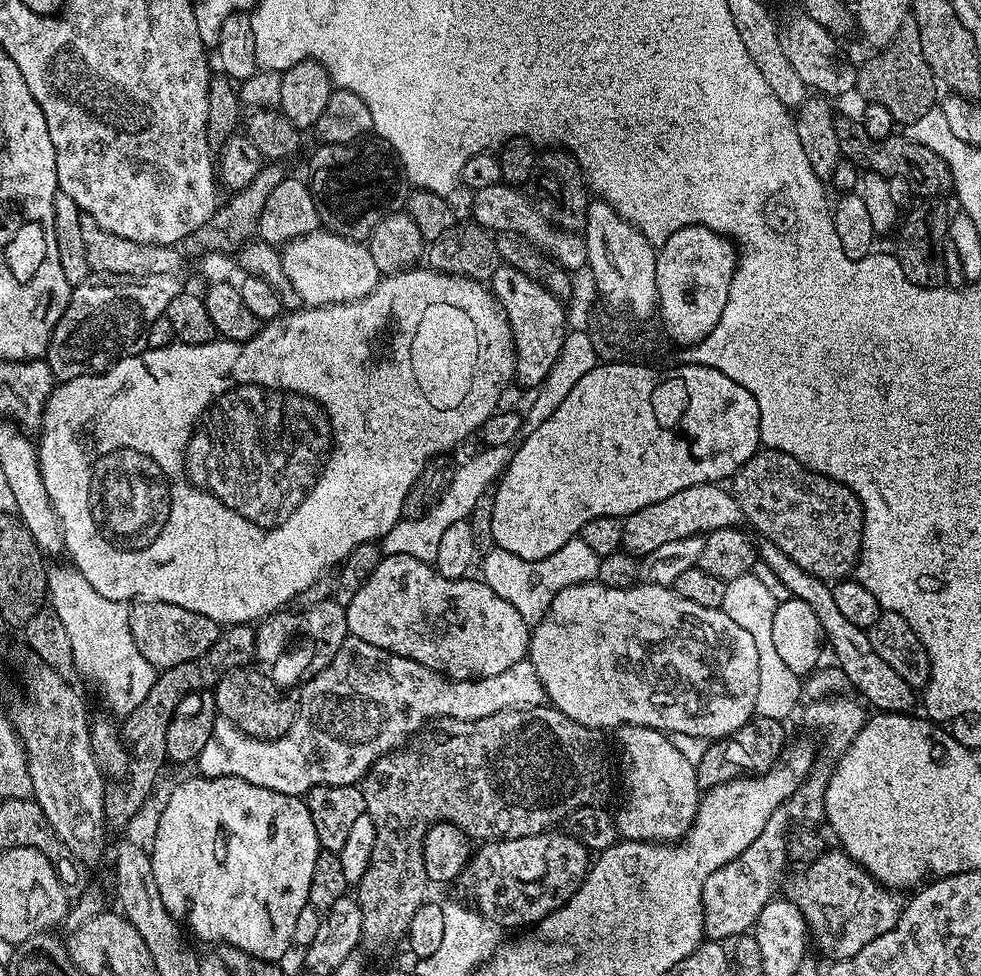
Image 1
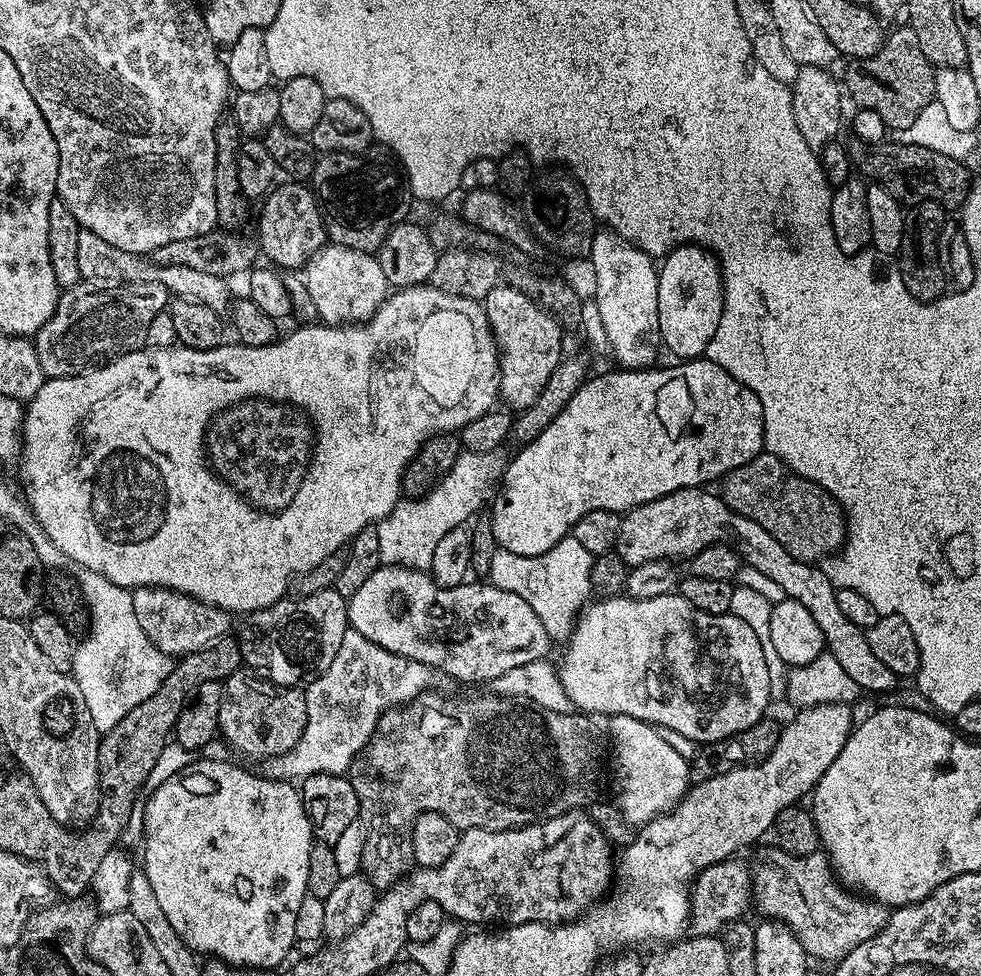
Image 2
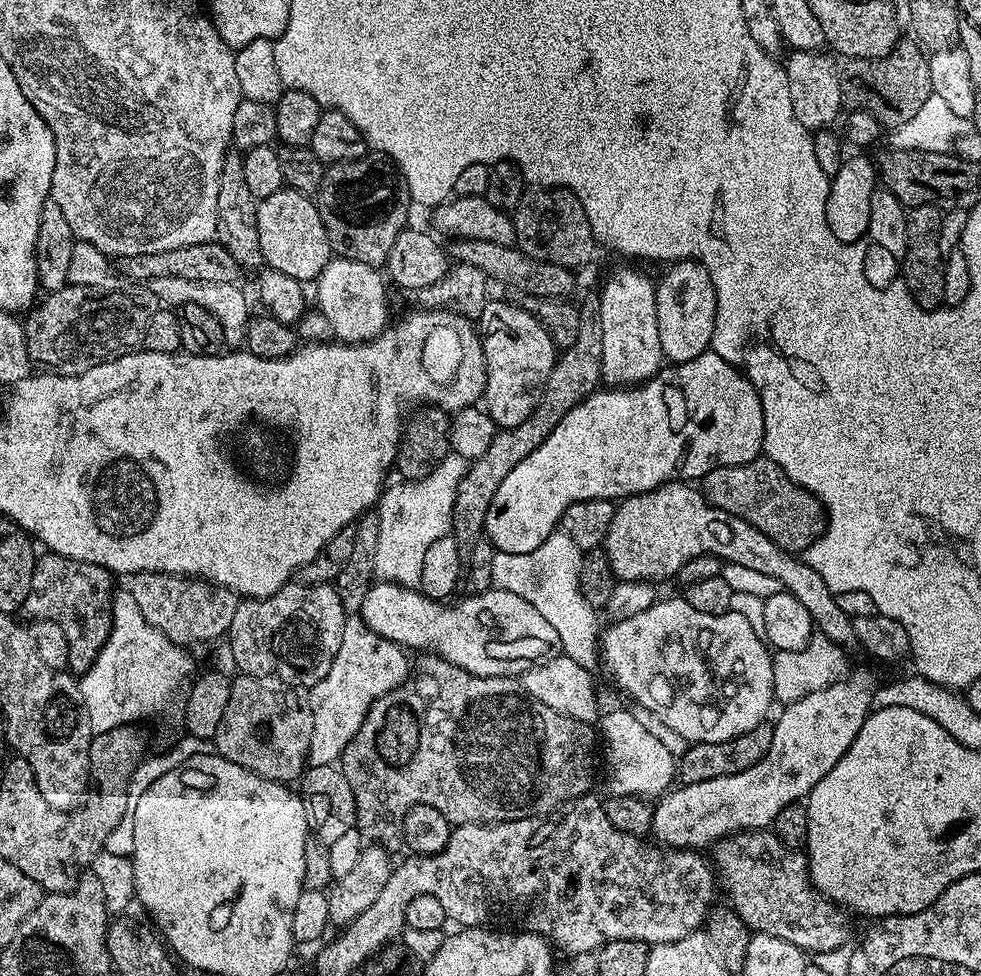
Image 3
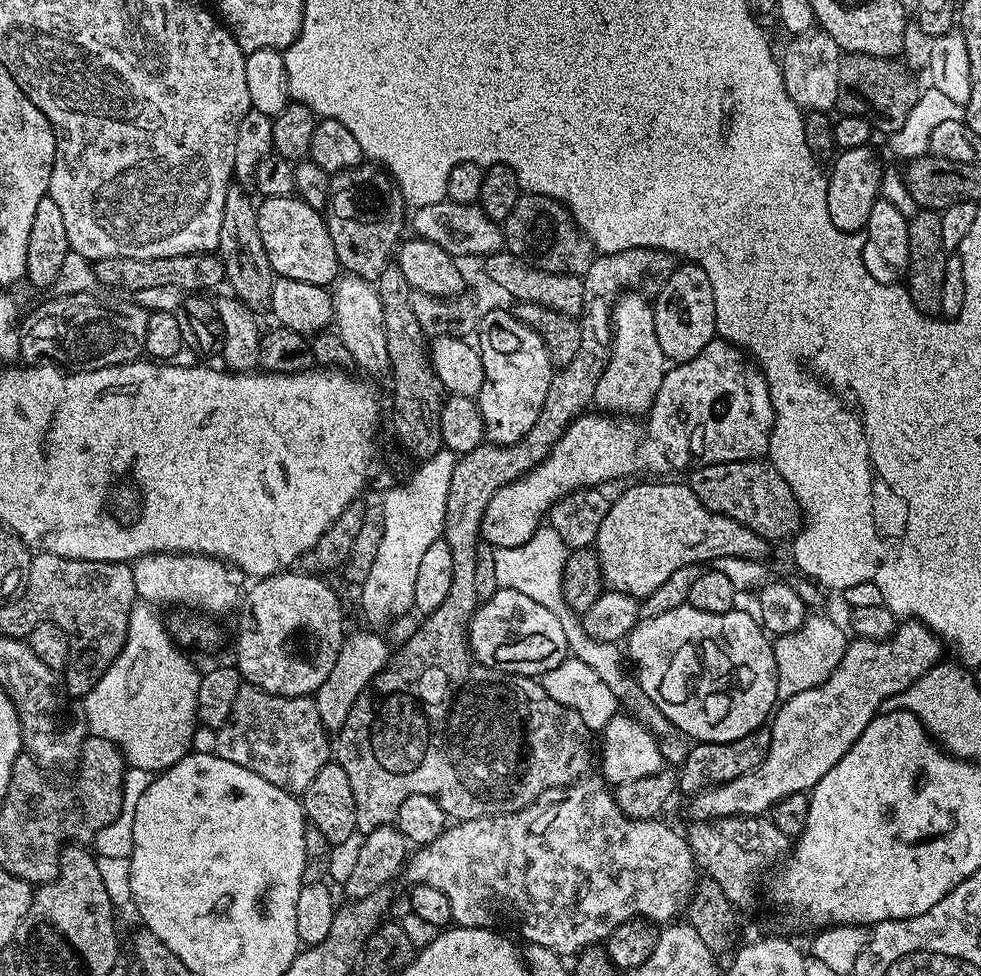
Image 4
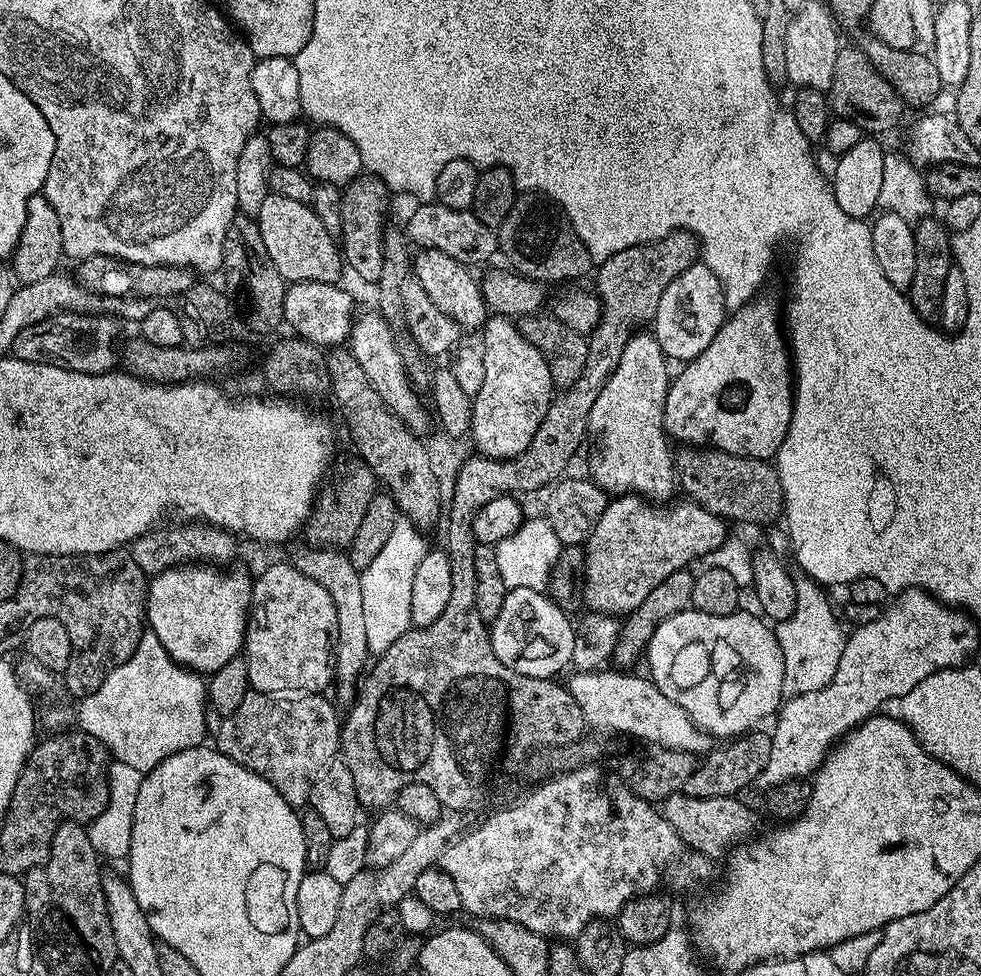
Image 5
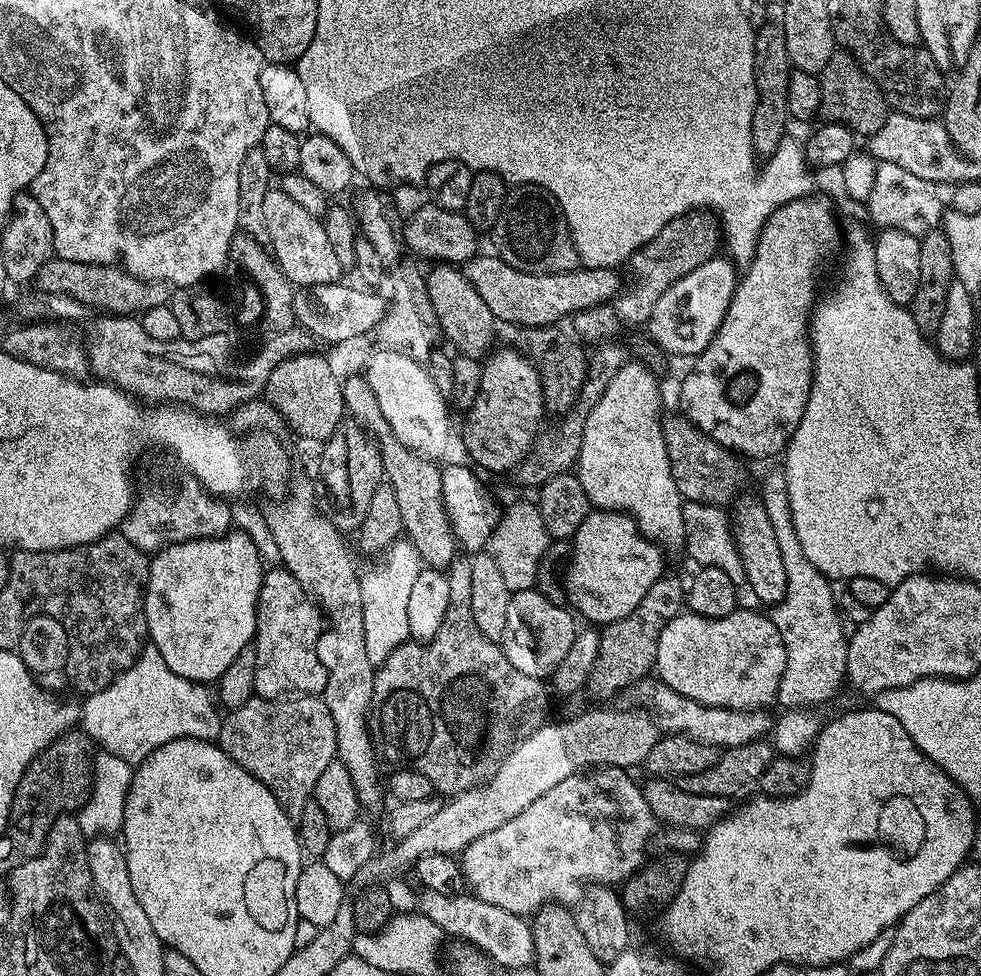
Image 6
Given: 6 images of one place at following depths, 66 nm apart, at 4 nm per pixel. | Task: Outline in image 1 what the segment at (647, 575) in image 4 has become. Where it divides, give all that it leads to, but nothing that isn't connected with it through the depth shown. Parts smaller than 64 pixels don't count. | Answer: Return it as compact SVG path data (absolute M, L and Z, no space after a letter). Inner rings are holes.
M695 484L686 490L678 490L678 494L670 494L670 498L662 498L662 502L654 502L654 506L642 506L642 510L623 517L623 521L623 551L639 558L650 554L650 550L658 550L658 546L666 542L678 542L678 538L704 536L714 530L741 527L745 518L727 487ZM765 543L763 547L762 563L770 566L770 570L774 570L774 574L778 574L778 578L782 578L789 597L806 602L810 606L810 610L814 610L814 615L818 618L824 631L827 647L829 649L832 647L832 656L836 659L833 660L835 667L840 668L842 674L846 674L849 685L853 689L857 688L861 692L859 695L869 705L873 704L873 709L881 712L911 713L913 711L912 703L915 700L917 703L918 700L917 693L878 655L874 650L874 645L870 643L867 631L851 624L839 612L829 581L819 580L814 574L802 570L790 558L786 558L786 554L782 554L782 550L778 550L778 546Z

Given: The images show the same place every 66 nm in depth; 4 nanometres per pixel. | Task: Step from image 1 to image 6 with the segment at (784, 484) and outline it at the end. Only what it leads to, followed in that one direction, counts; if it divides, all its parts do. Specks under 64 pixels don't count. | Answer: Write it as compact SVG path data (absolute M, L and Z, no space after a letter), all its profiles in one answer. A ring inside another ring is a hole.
M683 414L665 415L662 423L670 470L674 474L674 482L681 497L693 504L731 505L741 495L740 487L748 480L747 474L744 473L745 461L736 453L723 448L714 438L707 436Z

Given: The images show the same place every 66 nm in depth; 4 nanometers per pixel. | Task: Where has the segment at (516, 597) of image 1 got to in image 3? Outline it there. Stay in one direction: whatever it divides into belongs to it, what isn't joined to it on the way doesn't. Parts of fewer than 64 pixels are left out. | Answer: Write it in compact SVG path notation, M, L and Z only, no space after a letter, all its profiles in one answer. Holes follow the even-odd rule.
M562 530L552 532L541 546L527 554L496 552L491 575L492 585L518 594L530 602L554 630L558 630L563 655L583 668L591 669L602 652L602 628L596 625L597 609L588 605L580 589L582 550L574 546L574 538Z

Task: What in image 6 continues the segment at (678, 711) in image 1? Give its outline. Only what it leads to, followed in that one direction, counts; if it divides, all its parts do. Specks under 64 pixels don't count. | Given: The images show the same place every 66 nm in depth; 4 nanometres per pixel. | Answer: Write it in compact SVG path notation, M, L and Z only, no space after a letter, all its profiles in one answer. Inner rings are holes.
M743 608L717 620L695 616L689 611L675 616L658 638L658 654L654 669L658 679L670 686L670 690L699 704L707 704L709 708L730 708L734 712L767 709L767 704L776 700L782 674L788 668L786 646L782 642L782 634L778 634L778 626L774 626L771 615L764 613L763 616L760 612L751 612L750 609Z

